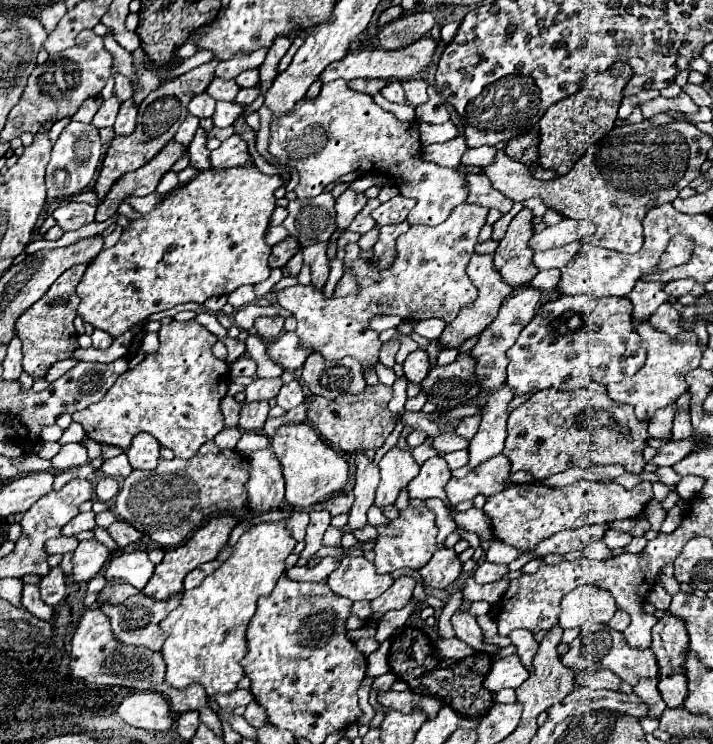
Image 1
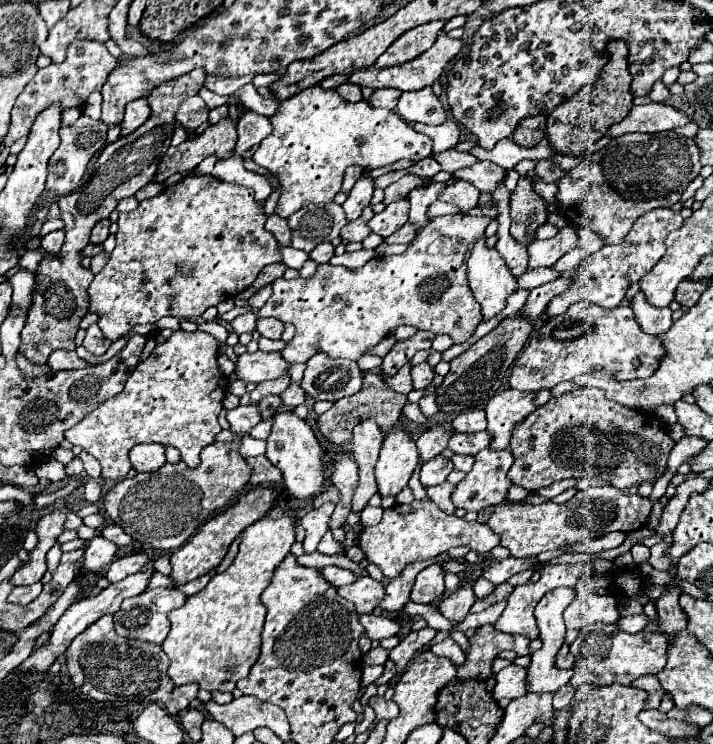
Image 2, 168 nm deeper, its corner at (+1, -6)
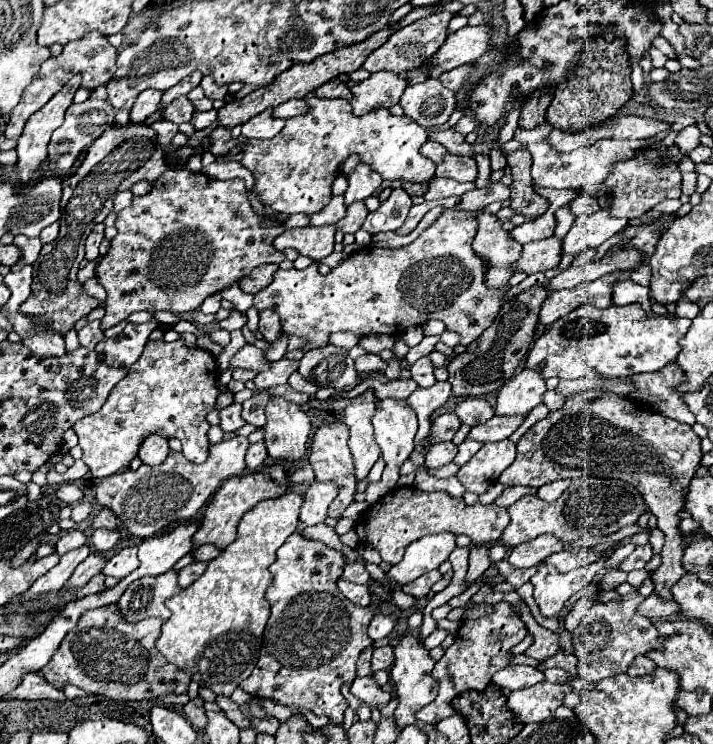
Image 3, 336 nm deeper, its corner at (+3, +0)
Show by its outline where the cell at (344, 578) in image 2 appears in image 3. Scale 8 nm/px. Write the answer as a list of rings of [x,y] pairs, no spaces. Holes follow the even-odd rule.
[[[355,562],[355,564],[347,564],[347,566],[345,566],[341,578],[343,578],[343,580],[349,580],[349,582],[357,582],[357,584],[367,584],[371,576],[369,576],[365,564]]]

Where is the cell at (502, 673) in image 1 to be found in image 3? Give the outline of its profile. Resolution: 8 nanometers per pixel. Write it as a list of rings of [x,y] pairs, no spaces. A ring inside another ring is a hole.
[[[507,666],[493,676],[493,684],[497,684],[501,690],[529,688],[539,684],[541,680],[545,680],[543,672],[533,666]]]

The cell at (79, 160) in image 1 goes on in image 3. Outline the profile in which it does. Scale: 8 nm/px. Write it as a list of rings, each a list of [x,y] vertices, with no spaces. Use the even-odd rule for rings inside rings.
[[[85,100],[81,104],[71,104],[67,108],[63,126],[59,126],[51,136],[49,162],[55,164],[55,168],[61,174],[67,174],[71,170],[71,166],[75,164],[77,156],[81,154],[81,150],[85,146],[89,146],[91,142],[95,142],[113,124],[115,124],[115,110],[113,110],[113,106],[109,106],[107,100]]]

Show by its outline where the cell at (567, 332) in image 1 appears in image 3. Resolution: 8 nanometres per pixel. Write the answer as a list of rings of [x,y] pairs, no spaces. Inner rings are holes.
[[[583,304],[559,322],[555,322],[529,350],[527,368],[539,370],[545,378],[627,378],[641,372],[657,372],[677,358],[679,340],[691,326],[689,318],[645,314],[641,306],[609,306],[599,310]]]

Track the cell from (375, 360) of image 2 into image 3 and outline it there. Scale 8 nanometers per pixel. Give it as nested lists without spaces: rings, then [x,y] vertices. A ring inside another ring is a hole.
[[[365,354],[361,358],[355,360],[355,370],[361,372],[375,372],[375,370],[383,370],[385,368],[385,360],[381,360],[377,354]]]

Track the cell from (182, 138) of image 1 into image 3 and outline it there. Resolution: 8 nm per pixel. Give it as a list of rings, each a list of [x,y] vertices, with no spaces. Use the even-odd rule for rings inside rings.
[[[167,120],[153,122],[151,128],[155,130],[155,134],[157,134],[157,142],[159,142],[163,148],[165,148],[165,146],[171,142],[171,138],[177,134],[177,124],[167,122]]]

